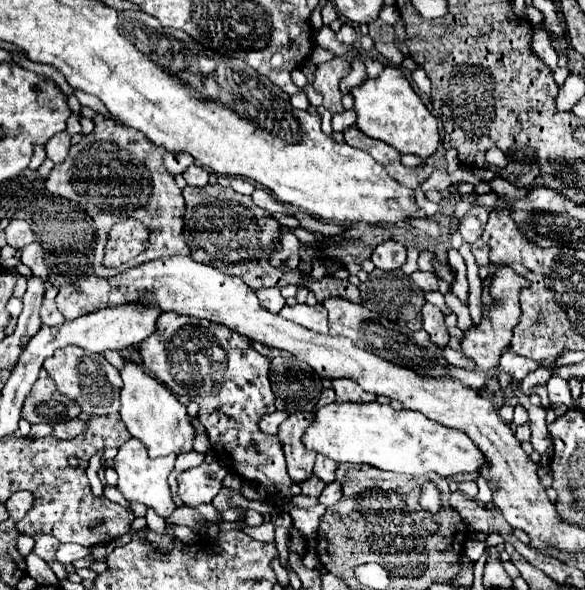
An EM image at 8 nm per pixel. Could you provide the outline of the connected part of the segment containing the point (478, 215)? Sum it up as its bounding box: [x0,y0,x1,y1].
[459,207,491,243]

